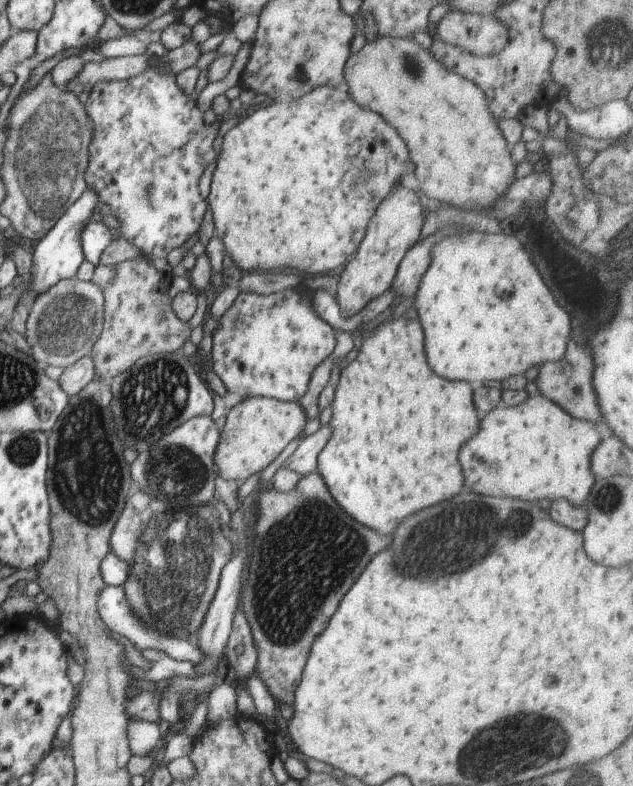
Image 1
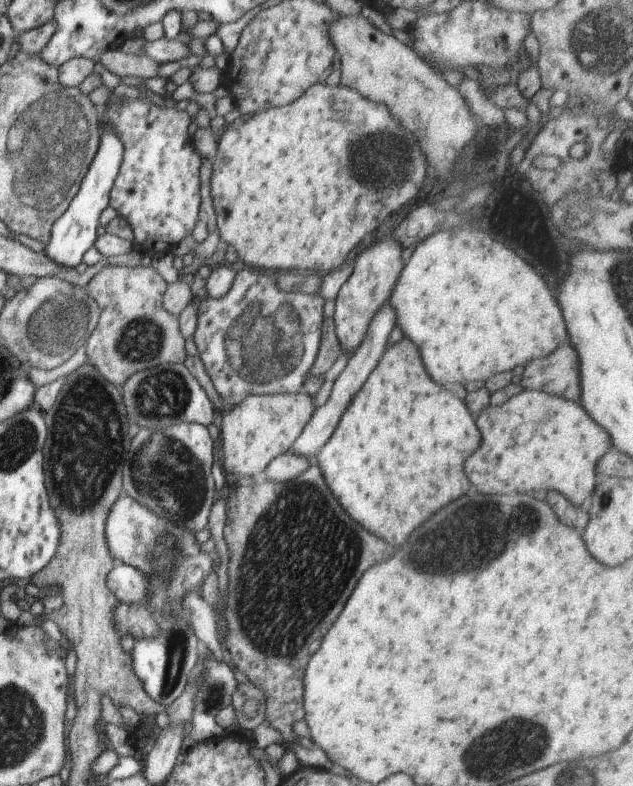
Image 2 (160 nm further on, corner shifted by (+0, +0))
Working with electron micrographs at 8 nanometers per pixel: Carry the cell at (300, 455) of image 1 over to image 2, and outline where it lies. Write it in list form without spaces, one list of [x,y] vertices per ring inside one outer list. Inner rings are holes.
[[[387,297],[387,302],[376,313],[373,321],[367,330],[367,335],[362,344],[357,348],[356,352],[348,359],[347,365],[341,374],[336,379],[330,397],[327,402],[318,407],[310,420],[306,423],[304,430],[299,434],[299,437],[294,442],[291,451],[294,454],[306,457],[309,461],[315,460],[320,449],[328,439],[332,436],[334,430],[338,426],[339,420],[342,418],[344,411],[348,408],[348,404],[352,402],[352,398],[358,394],[358,390],[362,388],[364,380],[368,378],[370,372],[372,372],[379,360],[383,357],[383,353],[386,349],[386,341],[390,332],[395,327],[395,310],[391,307],[391,298]]]

